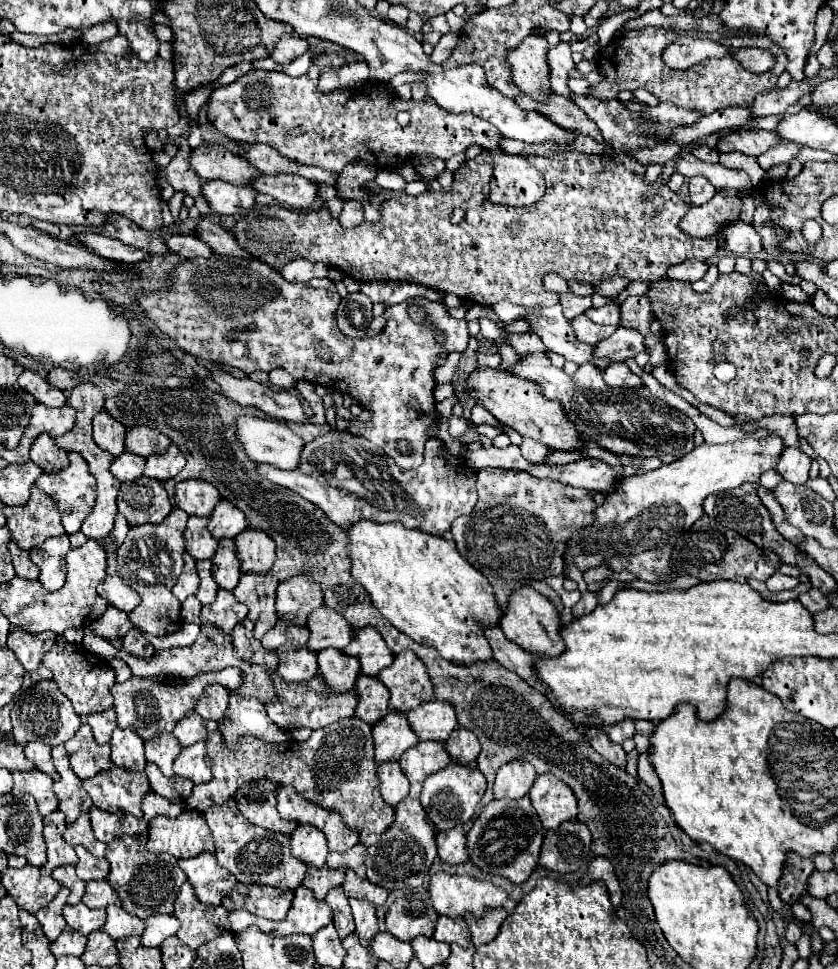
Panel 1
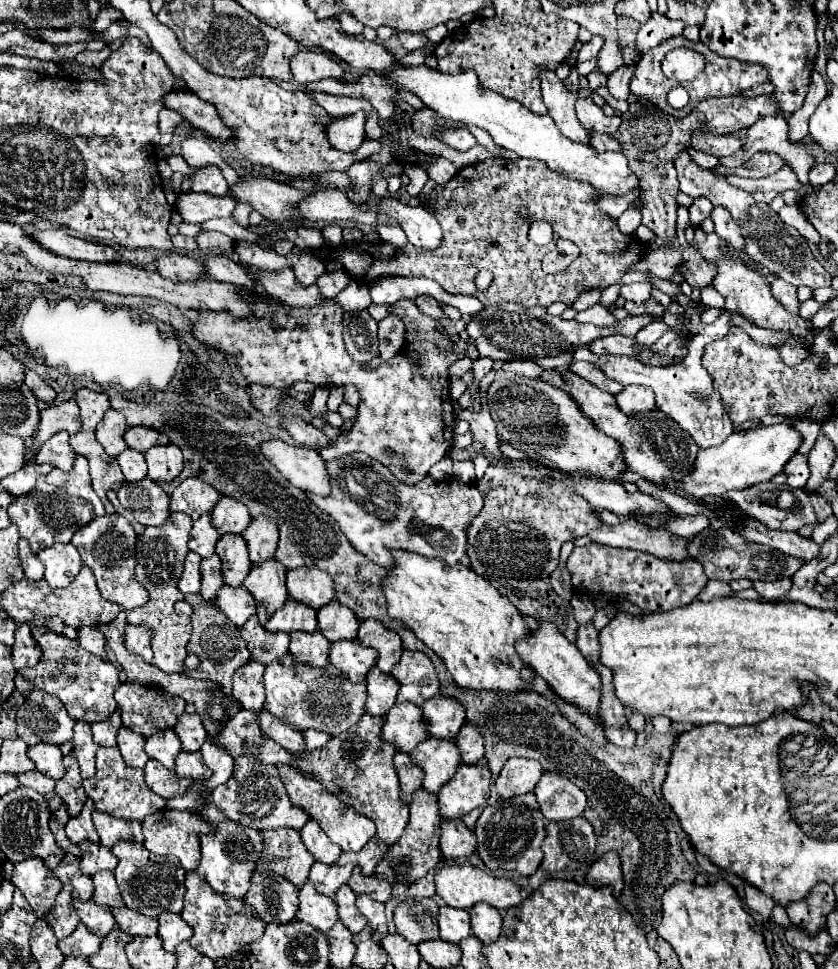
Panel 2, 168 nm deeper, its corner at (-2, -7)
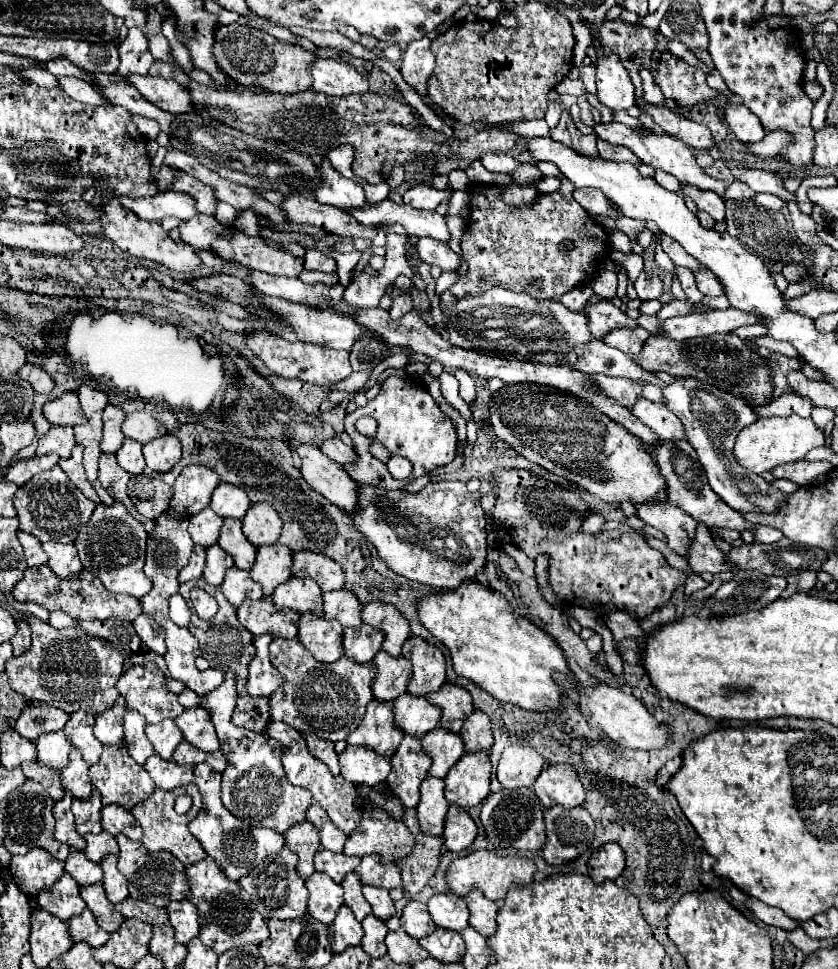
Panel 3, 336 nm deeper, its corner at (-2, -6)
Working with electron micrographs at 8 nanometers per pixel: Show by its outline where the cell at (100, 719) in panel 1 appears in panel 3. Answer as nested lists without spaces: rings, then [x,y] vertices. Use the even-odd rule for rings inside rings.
[[[120,696],[110,710],[96,716],[94,736],[102,744],[118,744],[118,742],[122,742],[122,736],[124,736],[122,734],[122,716],[124,716],[124,712],[126,712],[126,704],[124,704],[124,698]]]

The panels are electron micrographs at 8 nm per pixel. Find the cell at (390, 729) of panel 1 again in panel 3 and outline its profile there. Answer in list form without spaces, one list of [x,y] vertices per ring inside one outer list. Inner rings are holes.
[[[402,694],[392,702],[392,712],[396,728],[416,738],[424,738],[426,732],[434,730],[440,720],[440,710],[424,696]]]

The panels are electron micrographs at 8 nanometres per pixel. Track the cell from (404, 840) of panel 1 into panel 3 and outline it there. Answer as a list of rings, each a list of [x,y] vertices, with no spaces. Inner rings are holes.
[[[428,776],[420,784],[420,802],[416,806],[420,832],[440,838],[446,812],[448,812],[448,802],[444,798],[444,782]]]

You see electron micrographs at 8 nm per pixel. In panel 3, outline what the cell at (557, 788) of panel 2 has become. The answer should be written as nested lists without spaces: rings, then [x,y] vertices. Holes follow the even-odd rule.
[[[566,764],[546,766],[534,784],[534,792],[546,808],[552,808],[556,804],[562,808],[576,808],[584,804],[582,782]]]

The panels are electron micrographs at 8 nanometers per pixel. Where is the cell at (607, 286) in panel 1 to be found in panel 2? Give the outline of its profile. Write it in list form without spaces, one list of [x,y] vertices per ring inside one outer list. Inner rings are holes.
[[[632,283],[626,289],[622,289],[620,295],[624,299],[634,301],[634,303],[642,303],[642,301],[648,301],[650,299],[650,291],[652,291],[652,285],[650,283]]]

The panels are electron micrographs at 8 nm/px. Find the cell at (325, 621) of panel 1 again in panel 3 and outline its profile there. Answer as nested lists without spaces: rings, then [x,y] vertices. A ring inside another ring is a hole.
[[[334,590],[334,592],[324,592],[324,618],[326,620],[338,620],[344,628],[360,628],[362,618],[360,610],[362,604],[352,596],[348,590]]]

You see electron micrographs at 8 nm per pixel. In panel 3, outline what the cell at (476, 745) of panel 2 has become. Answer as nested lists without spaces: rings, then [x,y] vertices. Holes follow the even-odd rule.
[[[474,710],[468,720],[464,722],[460,736],[464,740],[466,752],[480,752],[480,750],[490,750],[494,738],[490,730],[490,718],[484,716],[484,712]]]

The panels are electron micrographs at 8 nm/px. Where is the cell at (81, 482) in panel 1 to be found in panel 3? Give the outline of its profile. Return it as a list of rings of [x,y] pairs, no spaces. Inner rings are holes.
[[[74,446],[72,456],[70,456],[68,460],[60,460],[58,466],[66,472],[66,476],[80,488],[80,492],[82,492],[86,498],[90,498],[90,500],[96,502],[96,504],[100,502],[98,494],[94,492],[94,488],[88,484],[88,480],[86,480],[86,476],[84,476],[84,468],[82,468],[82,448],[80,448],[80,446]]]

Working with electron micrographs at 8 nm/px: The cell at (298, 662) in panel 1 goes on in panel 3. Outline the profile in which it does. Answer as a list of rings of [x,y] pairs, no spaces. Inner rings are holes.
[[[304,614],[298,622],[298,640],[312,652],[318,662],[336,662],[340,658],[340,636],[344,628],[336,620]]]

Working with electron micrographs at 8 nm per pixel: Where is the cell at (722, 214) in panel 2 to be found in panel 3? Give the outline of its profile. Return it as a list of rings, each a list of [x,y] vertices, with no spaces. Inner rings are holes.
[[[682,184],[682,188],[684,188],[684,196],[692,198],[700,210],[708,212],[716,222],[724,222],[724,202],[722,202],[722,198],[718,194],[700,192],[698,188],[688,188],[684,184]]]

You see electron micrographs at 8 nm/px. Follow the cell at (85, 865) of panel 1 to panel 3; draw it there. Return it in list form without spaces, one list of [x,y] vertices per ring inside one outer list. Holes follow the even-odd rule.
[[[104,830],[100,834],[88,834],[88,836],[84,836],[84,840],[88,844],[84,854],[90,862],[100,864],[104,860],[104,856],[118,854],[118,844],[116,844],[114,836],[108,836],[108,832],[104,832]]]

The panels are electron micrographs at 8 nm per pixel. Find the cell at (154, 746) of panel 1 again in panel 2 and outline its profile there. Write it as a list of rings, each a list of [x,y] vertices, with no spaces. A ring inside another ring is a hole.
[[[168,729],[164,733],[146,737],[144,749],[150,759],[160,761],[166,769],[174,769],[174,759],[176,759],[176,753],[180,751],[180,739],[172,729]]]

